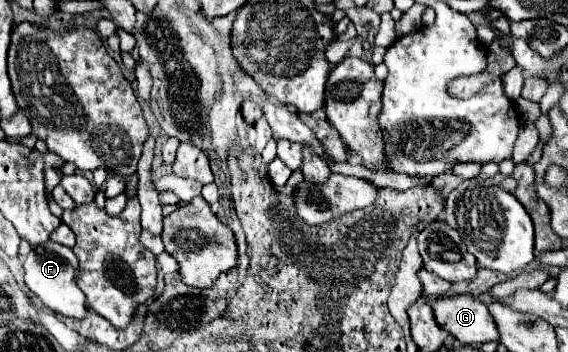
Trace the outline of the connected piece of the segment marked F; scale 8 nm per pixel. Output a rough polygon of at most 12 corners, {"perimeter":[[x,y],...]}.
{"perimeter":[[31,247],[25,285],[53,311],[81,319],[73,249]]}

